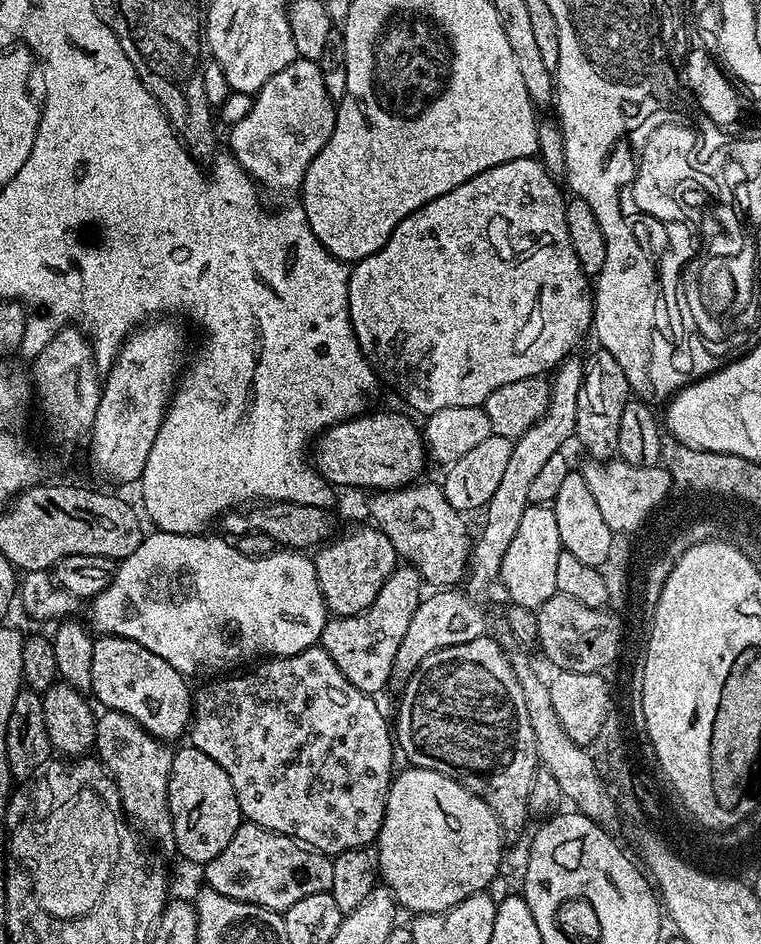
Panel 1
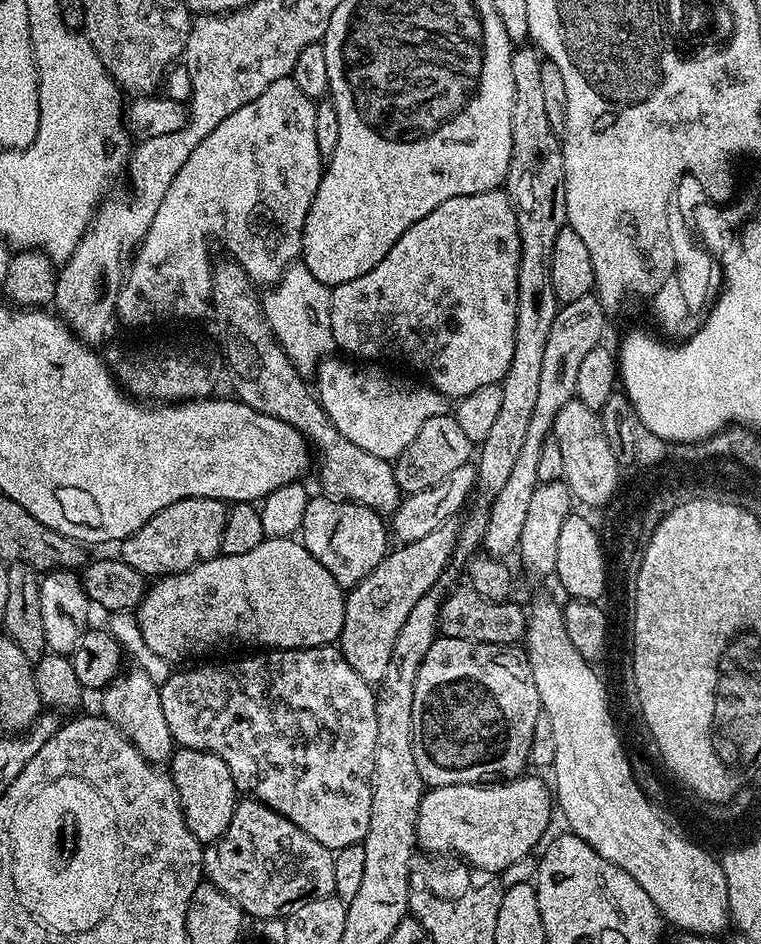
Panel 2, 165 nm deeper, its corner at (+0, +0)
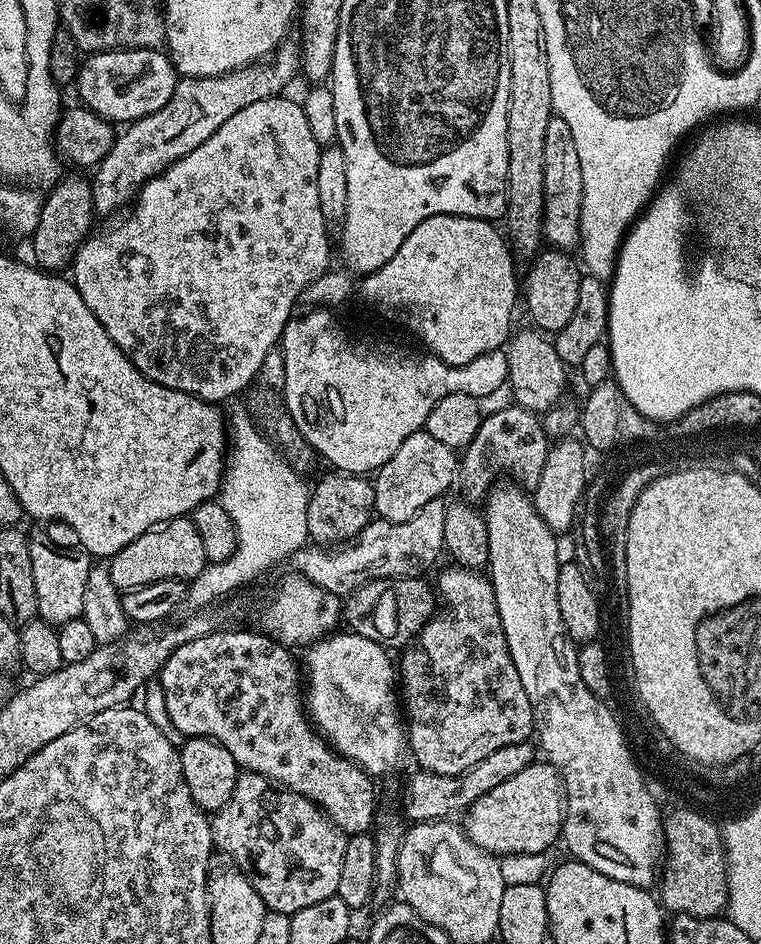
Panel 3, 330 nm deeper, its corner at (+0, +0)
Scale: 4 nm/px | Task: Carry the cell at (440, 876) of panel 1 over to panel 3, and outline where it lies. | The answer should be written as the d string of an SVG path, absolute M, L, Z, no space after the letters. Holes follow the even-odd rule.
M533 762L530 766L526 766L526 770L514 774L514 778L506 778L506 782L502 782L502 786L494 786L494 790L490 790L490 794L482 794L482 798L478 798L478 802L471 804L463 813L462 827L477 846L491 852L497 858L510 855L544 854L548 852L547 848L555 840L561 839L565 800L560 773L547 762Z

